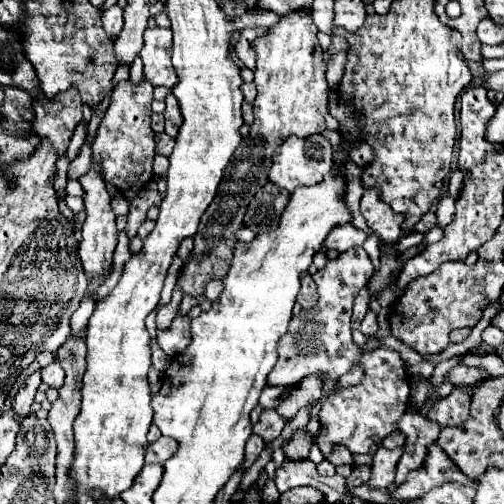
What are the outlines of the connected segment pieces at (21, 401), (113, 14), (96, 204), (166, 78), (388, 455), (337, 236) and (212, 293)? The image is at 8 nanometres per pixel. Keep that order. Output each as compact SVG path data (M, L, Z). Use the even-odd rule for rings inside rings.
M34 372L34 374L30 374L30 376L26 378L24 386L18 390L18 394L16 394L16 398L14 398L14 404L12 404L12 408L14 408L14 412L16 412L18 418L26 418L26 416L30 414L30 406L32 406L32 402L34 402L36 388L38 388L40 382L42 382L42 380L40 380L40 372Z
M112 6L110 10L104 10L102 12L102 28L108 36L112 38L118 38L118 32L122 32L122 10L120 6Z
M92 162L90 170L80 178L80 184L86 190L86 196L84 196L86 220L82 224L82 242L78 244L78 256L80 256L80 262L82 262L82 268L84 268L86 276L96 278L96 276L108 274L110 268L112 268L112 254L114 254L114 248L118 244L116 216L110 208L110 198L108 198L106 184L102 180L102 170L100 170L98 164Z
M158 26L146 28L140 58L144 62L144 78L152 86L174 88L178 84L178 74L170 62L170 54L172 54L172 30Z
M406 444L394 448L394 450L388 450L388 448L378 448L374 452L374 464L372 464L372 476L368 480L368 484L372 488L382 488L382 486L390 486L394 482L394 472L396 472L396 466L398 466L398 460L404 452Z
M342 224L334 228L334 232L330 232L330 236L326 238L326 248L346 252L352 246L362 246L366 238L368 236L362 230L356 230L352 224Z
M210 280L206 284L206 288L204 288L204 298L210 300L210 302L214 302L220 296L220 292L222 292L222 282L220 280Z

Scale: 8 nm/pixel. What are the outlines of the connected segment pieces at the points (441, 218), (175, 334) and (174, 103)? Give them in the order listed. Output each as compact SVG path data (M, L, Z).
M442 196L436 202L436 226L446 228L446 224L450 224L452 218L454 218L454 198Z
M176 316L168 330L158 332L158 344L168 356L178 356L188 348L190 336L190 322L186 316Z
M168 94L166 96L166 112L164 112L164 118L166 118L166 134L168 136L176 136L178 130L180 130L180 124L182 124L182 114L180 114L180 108L178 108L178 100L174 98L174 94Z

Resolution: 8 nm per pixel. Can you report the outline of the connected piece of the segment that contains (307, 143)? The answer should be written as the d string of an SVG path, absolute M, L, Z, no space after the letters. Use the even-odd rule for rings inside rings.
M312 134L308 138L292 136L276 148L276 152L272 156L272 168L270 168L268 180L272 184L278 184L280 188L284 188L288 192L294 192L298 186L318 184L332 168L334 168L332 148L330 148L328 140L322 134Z

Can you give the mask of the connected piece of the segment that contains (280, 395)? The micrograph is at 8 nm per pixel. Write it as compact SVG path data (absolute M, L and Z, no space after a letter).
M266 386L266 388L262 390L262 396L260 396L260 406L262 406L262 408L278 408L278 404L280 404L282 400L286 400L286 398L288 398L288 392L286 392L286 390Z

